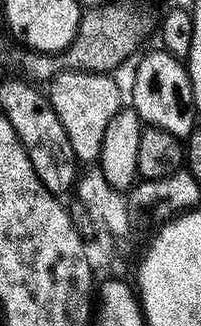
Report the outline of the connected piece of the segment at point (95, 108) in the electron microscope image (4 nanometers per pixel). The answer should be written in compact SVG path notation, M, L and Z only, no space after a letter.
M67 70L57 73L48 82L47 96L55 115L59 115L59 123L63 123L63 131L67 131L67 139L71 139L71 151L75 151L78 162L100 162L103 135L107 131L107 123L123 108L121 89L117 86L116 76L109 73L91 73L83 70Z

